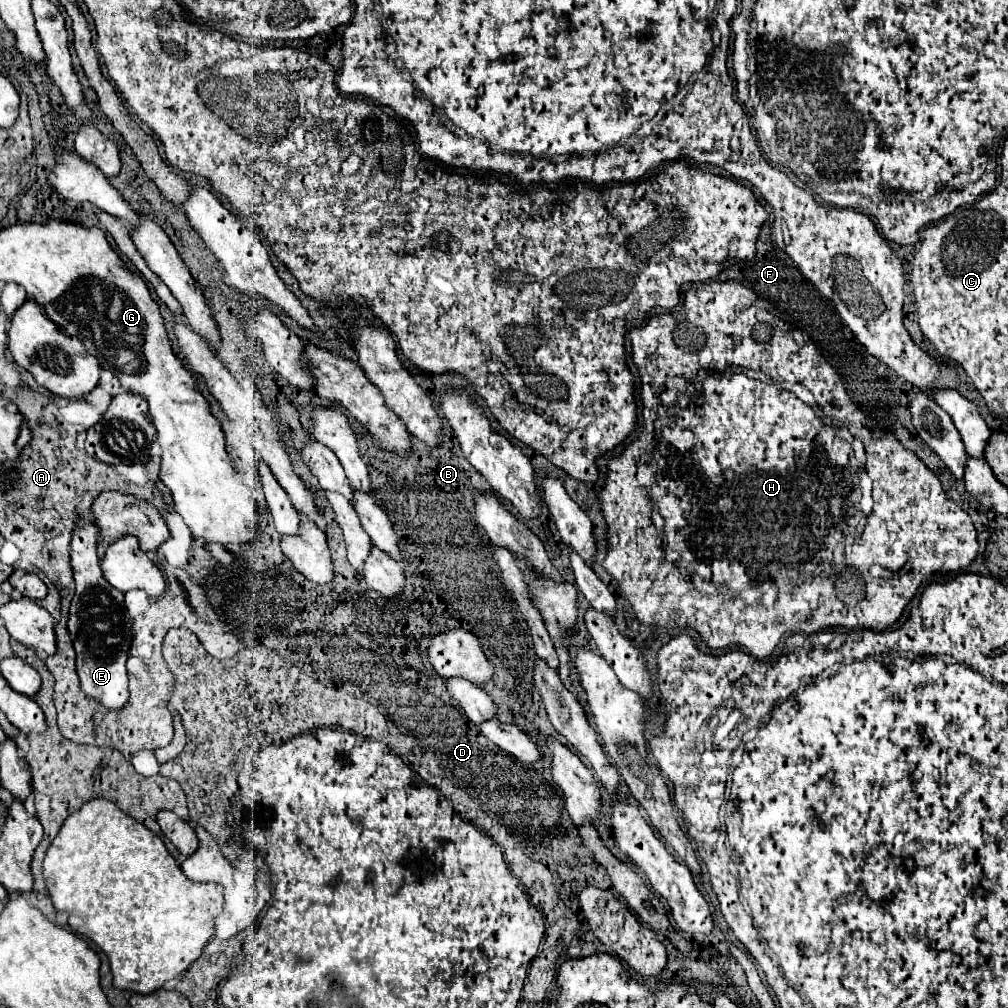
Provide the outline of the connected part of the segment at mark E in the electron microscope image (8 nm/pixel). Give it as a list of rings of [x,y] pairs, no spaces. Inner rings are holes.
[[[76,520],[76,526],[70,544],[76,594],[68,618],[68,632],[76,650],[76,672],[80,688],[88,698],[94,698],[108,710],[120,710],[128,702],[126,660],[132,644],[130,616],[124,608],[124,594],[110,586],[102,576],[96,550],[98,530],[90,520]]]

